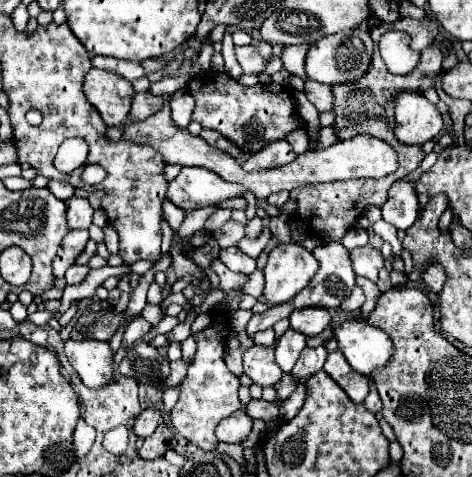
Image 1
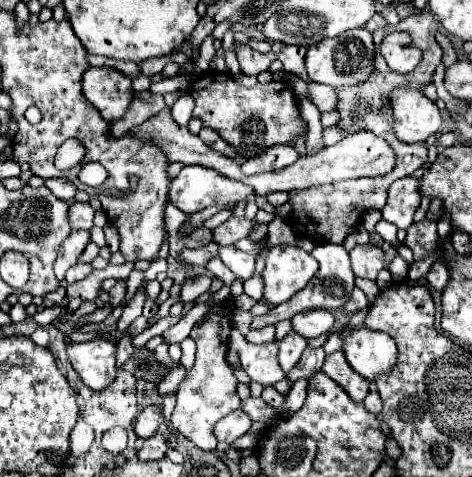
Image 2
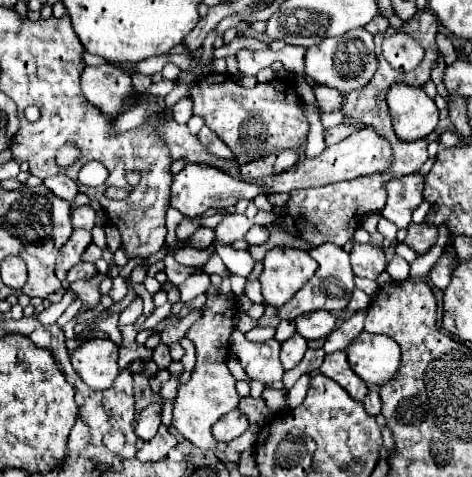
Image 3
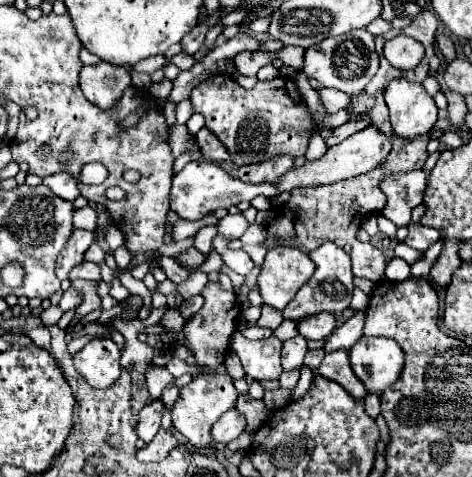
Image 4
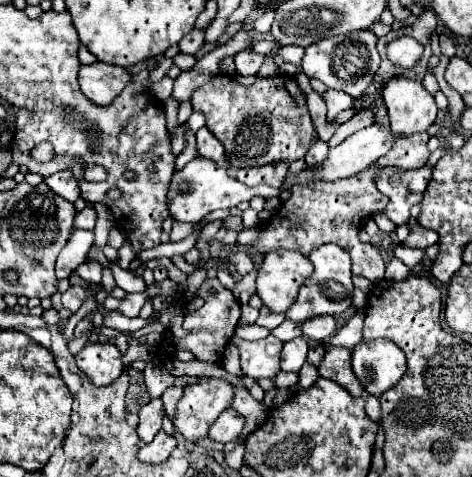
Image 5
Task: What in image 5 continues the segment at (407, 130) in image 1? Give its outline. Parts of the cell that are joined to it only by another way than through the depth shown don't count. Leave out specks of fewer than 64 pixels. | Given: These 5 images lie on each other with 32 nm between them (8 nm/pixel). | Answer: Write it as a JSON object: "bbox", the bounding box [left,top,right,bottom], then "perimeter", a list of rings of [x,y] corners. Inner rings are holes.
{"bbox":[382,76,438,136],"perimeter":[[[394,76],[382,90],[392,132],[400,136],[412,136],[426,132],[438,114],[434,98],[426,92],[422,82]]]}

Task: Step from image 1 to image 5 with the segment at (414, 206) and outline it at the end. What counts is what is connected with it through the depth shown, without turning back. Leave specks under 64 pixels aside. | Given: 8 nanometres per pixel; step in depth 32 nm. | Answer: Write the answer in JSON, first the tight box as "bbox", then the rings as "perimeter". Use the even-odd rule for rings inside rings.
{"bbox":[376,166,432,224],"perimeter":[[[422,166],[416,170],[396,170],[396,168],[380,168],[380,176],[376,180],[378,190],[388,196],[388,206],[384,214],[396,224],[408,224],[410,208],[420,204],[426,184],[430,180],[432,168]]]}

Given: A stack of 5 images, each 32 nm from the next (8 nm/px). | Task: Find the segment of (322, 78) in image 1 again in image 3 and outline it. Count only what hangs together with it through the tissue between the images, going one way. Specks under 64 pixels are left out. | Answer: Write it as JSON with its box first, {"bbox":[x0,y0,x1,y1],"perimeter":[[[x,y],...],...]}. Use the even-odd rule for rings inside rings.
{"bbox":[306,28,376,92],"perimeter":[[[356,28],[340,38],[324,38],[320,44],[308,48],[306,52],[306,74],[314,82],[336,88],[340,92],[368,84],[374,72],[376,72],[376,52],[372,34],[366,28]]]}

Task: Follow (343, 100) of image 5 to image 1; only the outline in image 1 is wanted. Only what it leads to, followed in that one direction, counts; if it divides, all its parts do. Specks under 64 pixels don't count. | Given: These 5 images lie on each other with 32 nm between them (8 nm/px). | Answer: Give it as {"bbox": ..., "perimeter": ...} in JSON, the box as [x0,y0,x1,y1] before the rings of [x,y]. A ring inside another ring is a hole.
{"bbox":[304,80,332,112],"perimeter":[[[304,80],[304,92],[306,92],[306,98],[318,108],[318,112],[332,108],[332,90],[328,84]]]}

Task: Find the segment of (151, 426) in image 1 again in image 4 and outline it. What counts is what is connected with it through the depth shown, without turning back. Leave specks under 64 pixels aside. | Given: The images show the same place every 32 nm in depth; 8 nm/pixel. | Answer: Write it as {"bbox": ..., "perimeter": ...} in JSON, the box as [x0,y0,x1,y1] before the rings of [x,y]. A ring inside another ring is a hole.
{"bbox":[136,400,164,442],"perimeter":[[[154,400],[150,402],[148,406],[144,406],[138,414],[138,426],[136,426],[136,434],[140,440],[144,442],[150,442],[158,428],[160,428],[160,418],[162,418],[162,412],[164,412],[164,404],[160,400]]]}

